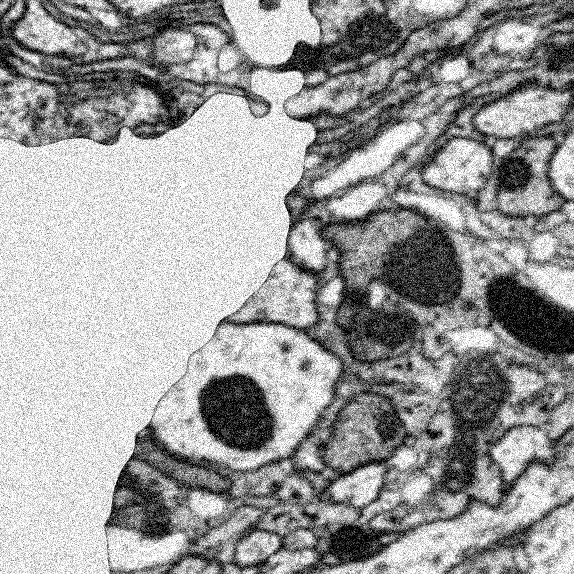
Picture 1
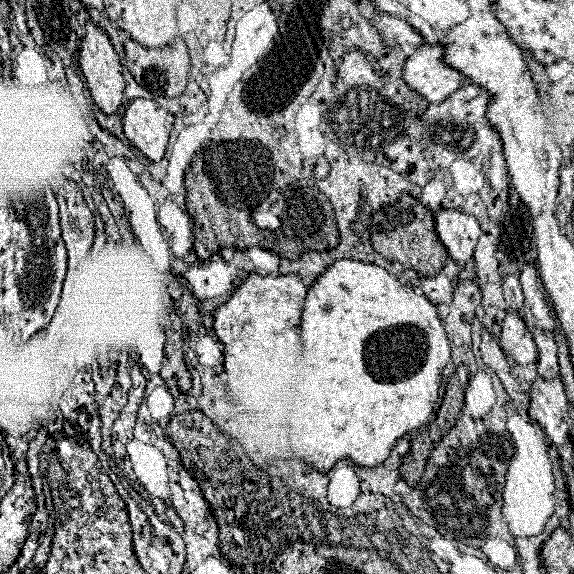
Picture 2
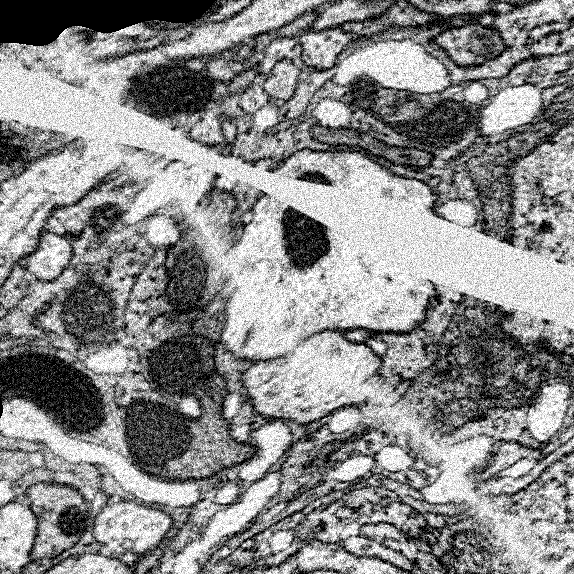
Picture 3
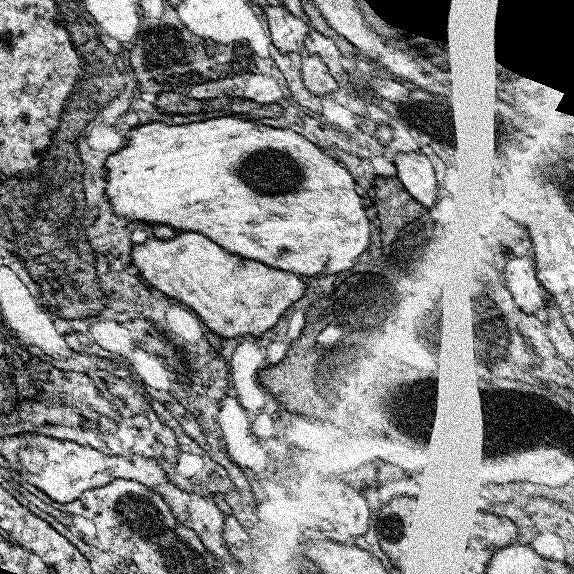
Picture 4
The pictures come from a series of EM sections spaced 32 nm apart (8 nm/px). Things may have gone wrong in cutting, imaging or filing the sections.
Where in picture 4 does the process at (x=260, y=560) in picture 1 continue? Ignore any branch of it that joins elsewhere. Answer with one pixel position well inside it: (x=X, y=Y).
(x=314, y=73)

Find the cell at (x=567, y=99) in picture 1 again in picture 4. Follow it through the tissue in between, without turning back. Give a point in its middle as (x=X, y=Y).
(x=357, y=571)

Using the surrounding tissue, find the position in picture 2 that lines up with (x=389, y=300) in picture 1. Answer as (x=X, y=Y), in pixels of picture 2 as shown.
(x=273, y=209)

